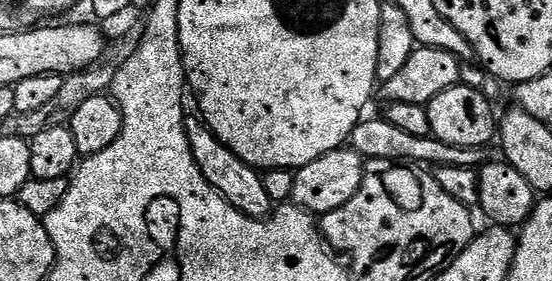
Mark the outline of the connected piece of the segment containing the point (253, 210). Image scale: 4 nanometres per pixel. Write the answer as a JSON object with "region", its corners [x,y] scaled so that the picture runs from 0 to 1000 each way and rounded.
{"region":[[[341,413],[333,427],[333,466],[337,498],[344,498],[344,541],[373,641],[413,722],[424,740],[431,740],[455,776],[484,776],[495,758],[496,722],[482,687],[482,655],[478,651],[478,619],[466,605],[462,587],[447,562],[428,562],[388,484],[388,470],[361,413]]]}

